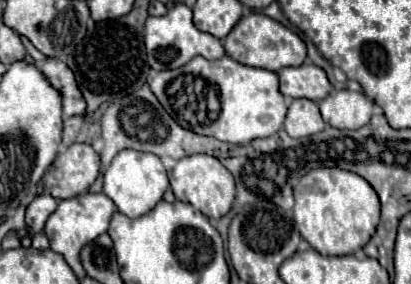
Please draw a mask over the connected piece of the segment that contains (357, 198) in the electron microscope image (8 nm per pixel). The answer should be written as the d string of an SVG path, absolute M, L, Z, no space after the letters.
M313 169L295 187L295 225L321 255L353 255L373 237L379 223L379 197L359 175L343 169Z

